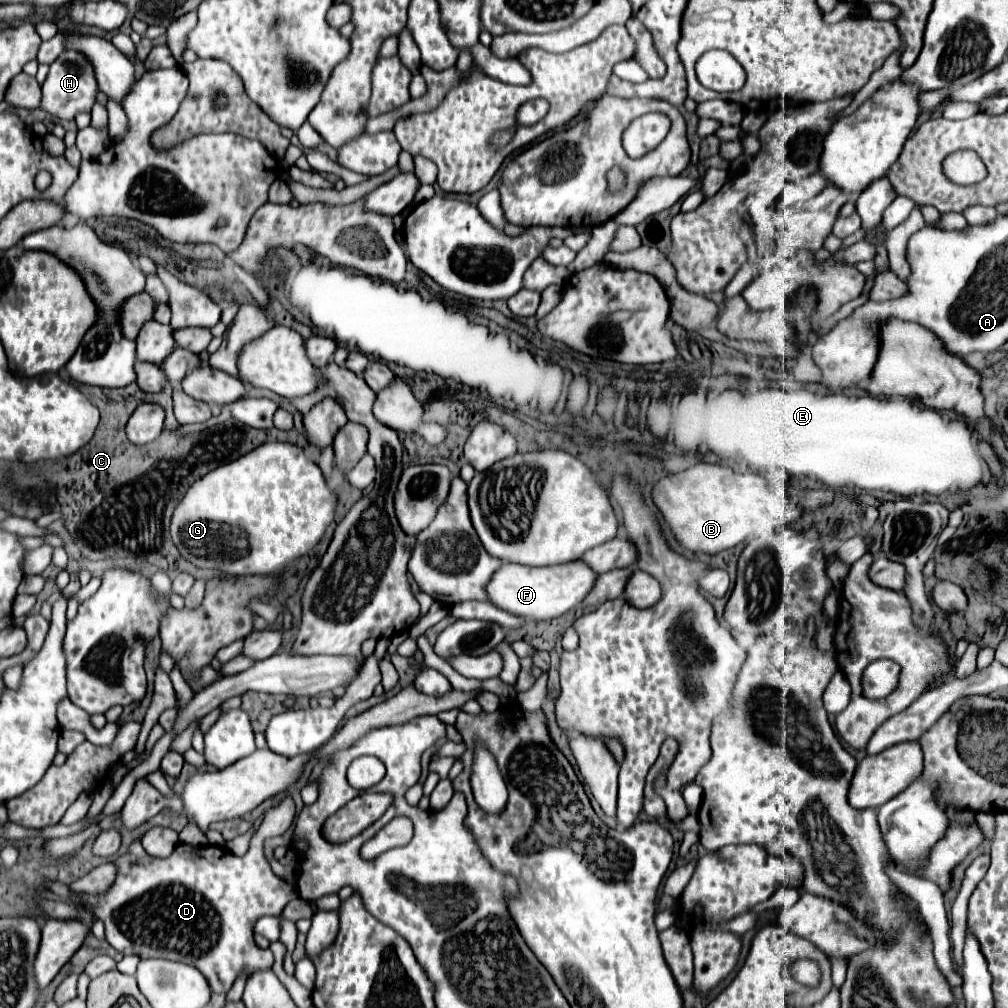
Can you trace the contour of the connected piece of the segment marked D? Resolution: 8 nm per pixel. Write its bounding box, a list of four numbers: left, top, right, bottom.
[76,833,298,993]

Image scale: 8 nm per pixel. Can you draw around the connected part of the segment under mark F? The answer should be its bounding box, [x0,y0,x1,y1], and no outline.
[488,561,596,619]

